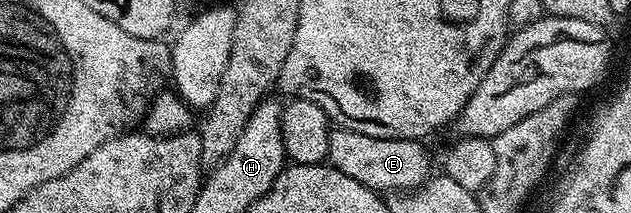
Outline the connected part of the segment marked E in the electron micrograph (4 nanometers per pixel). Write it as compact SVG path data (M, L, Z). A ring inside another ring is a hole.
M335 126L331 130L328 137L328 163L329 166L335 167L340 173L344 173L344 177L350 177L352 181L360 181L360 185L369 187L370 190L379 193L397 193L399 191L413 191L422 186L427 179L431 178L432 170L430 171L430 155L422 148L423 144L417 139L381 139L380 137L368 137L368 133L356 133L347 127Z

